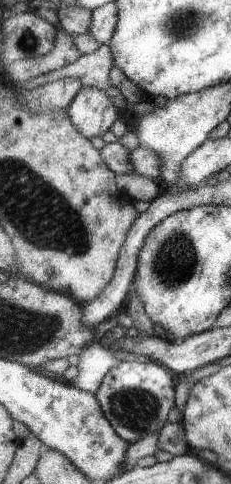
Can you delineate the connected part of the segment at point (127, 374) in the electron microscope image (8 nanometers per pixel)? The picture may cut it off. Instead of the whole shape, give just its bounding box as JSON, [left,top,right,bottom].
[96,361,179,445]

